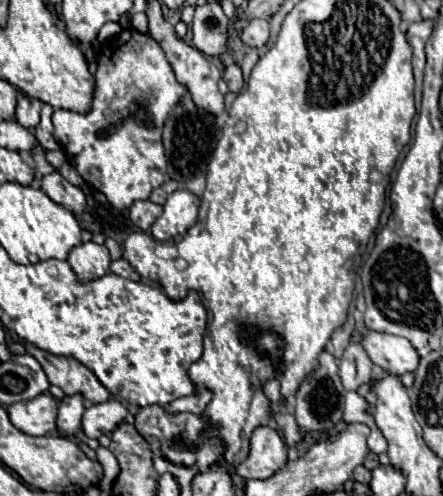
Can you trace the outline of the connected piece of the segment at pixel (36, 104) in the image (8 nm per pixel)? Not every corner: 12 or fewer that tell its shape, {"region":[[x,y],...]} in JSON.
{"region":[[28,95],[18,97],[16,121],[32,129],[40,121],[42,103]]}

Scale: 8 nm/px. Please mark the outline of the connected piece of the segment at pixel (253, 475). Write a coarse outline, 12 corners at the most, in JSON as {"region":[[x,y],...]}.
{"region":[[258,427],[250,455],[234,471],[268,479],[288,463],[288,447],[272,427]]}

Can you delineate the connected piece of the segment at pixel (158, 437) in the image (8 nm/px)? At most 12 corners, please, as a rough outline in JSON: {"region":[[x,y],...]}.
{"region":[[142,407],[134,425],[154,453],[176,465],[216,463],[224,447],[202,437],[194,413]]}

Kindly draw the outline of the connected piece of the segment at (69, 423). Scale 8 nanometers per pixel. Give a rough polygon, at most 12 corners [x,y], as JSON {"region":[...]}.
{"region":[[80,395],[64,397],[56,427],[62,435],[76,435],[84,413]]}

